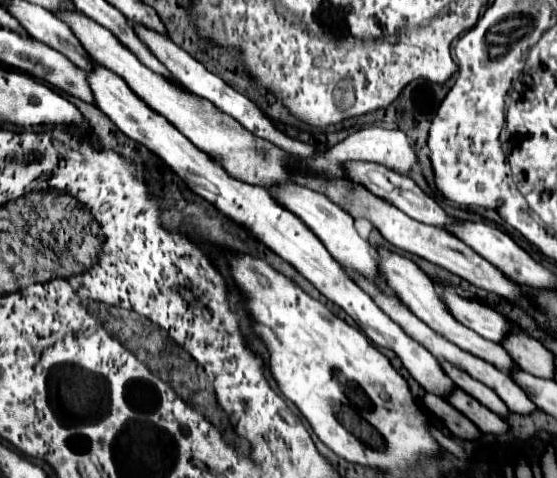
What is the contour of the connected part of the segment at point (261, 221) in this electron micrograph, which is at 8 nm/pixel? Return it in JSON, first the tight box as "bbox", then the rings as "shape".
{"bbox":[87,63,457,399],"shape":[[[91,63],[87,73],[87,83],[93,91],[93,99],[97,107],[133,141],[145,145],[151,149],[155,155],[159,155],[181,179],[189,185],[189,189],[209,203],[213,203],[221,213],[231,217],[233,221],[241,223],[249,233],[253,233],[261,243],[265,243],[271,251],[275,251],[279,257],[289,261],[305,279],[309,279],[329,301],[337,303],[353,321],[363,329],[363,333],[379,347],[387,347],[397,353],[397,357],[403,361],[405,369],[411,373],[411,377],[427,391],[433,395],[439,395],[447,399],[457,385],[449,379],[449,375],[443,371],[441,361],[433,357],[429,349],[425,349],[421,343],[413,341],[387,313],[383,313],[377,303],[341,269],[341,265],[329,255],[325,245],[317,239],[317,235],[311,233],[311,229],[289,209],[285,209],[267,189],[261,189],[257,185],[243,183],[239,179],[233,179],[217,161],[211,157],[205,157],[187,137],[181,137],[181,133],[157,111],[153,111],[145,101],[141,101],[129,85],[117,73],[109,71],[107,67],[99,63]]]}

